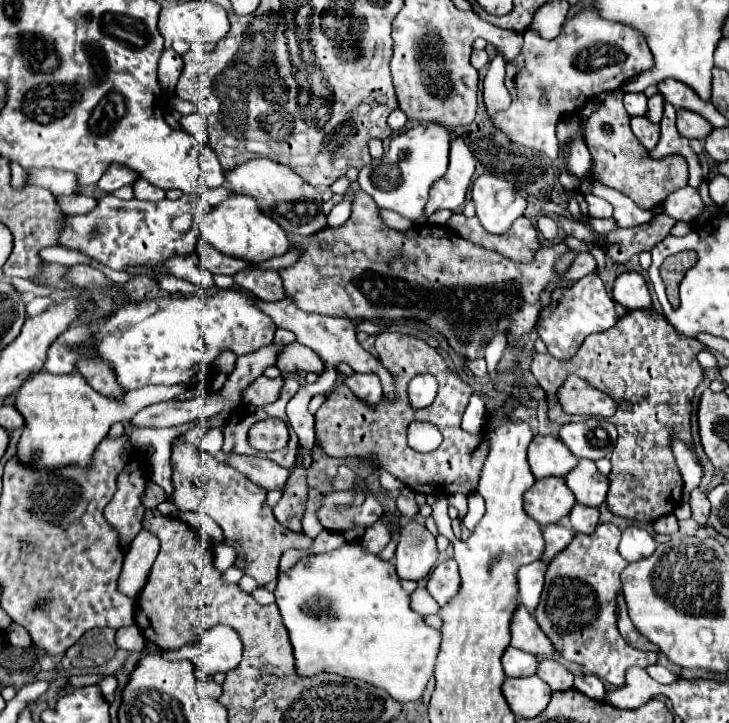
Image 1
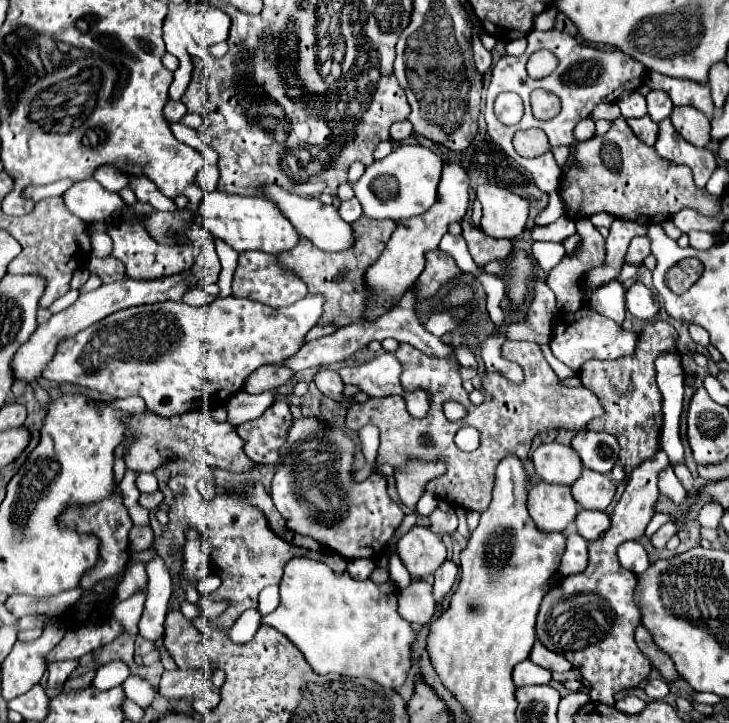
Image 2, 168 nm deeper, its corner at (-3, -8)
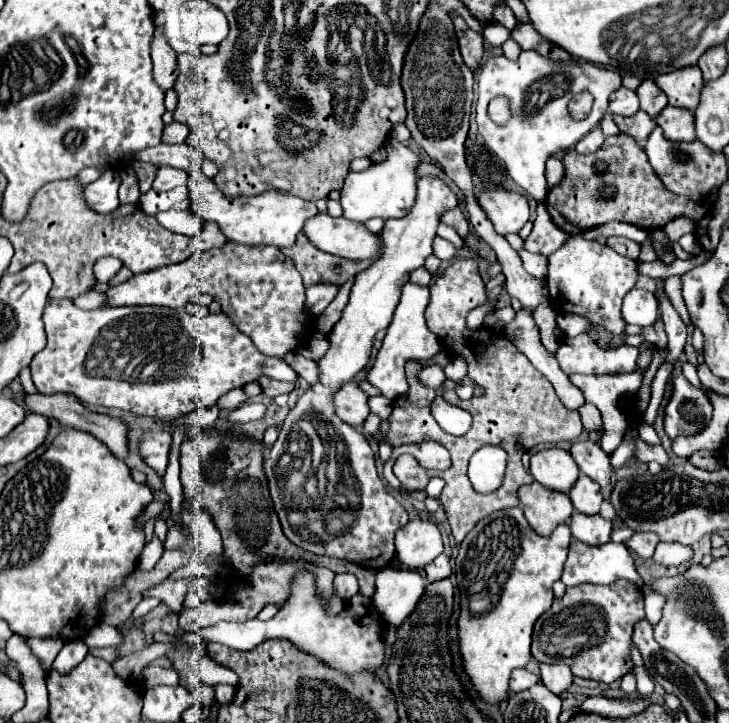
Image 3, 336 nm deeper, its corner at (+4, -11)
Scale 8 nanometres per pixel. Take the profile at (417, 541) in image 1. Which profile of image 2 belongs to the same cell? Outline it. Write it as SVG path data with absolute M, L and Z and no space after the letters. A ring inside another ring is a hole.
M428 526L410 528L398 542L396 552L414 580L430 576L446 560L446 546Z

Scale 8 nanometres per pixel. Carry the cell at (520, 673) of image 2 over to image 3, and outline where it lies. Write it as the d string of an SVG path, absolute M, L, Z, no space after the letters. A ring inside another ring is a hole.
M515 669L515 671L511 673L511 683L509 683L509 687L511 687L513 693L519 693L519 691L525 691L525 689L533 687L535 683L537 683L537 677L535 677L533 673L529 673L527 669Z

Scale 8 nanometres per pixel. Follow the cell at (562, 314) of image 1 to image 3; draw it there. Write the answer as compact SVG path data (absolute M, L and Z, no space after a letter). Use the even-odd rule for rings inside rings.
M581 333L577 337L563 337L559 339L559 349L555 353L561 369L571 375L571 373L593 373L593 375L611 375L611 373L631 373L637 369L635 361L637 361L639 349L637 347L629 347L629 345L621 345L615 349L601 349L587 333Z

